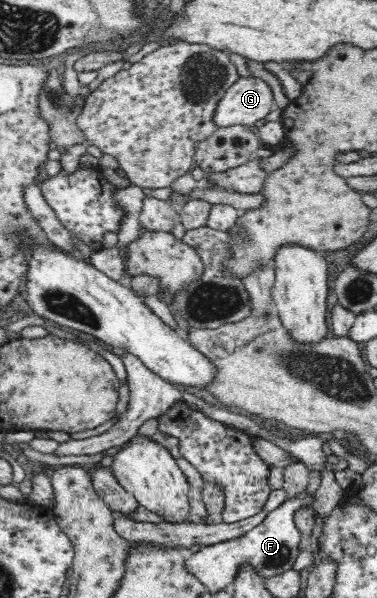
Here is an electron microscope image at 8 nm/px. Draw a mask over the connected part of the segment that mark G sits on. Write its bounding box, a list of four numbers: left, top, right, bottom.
[214,77,274,126]

